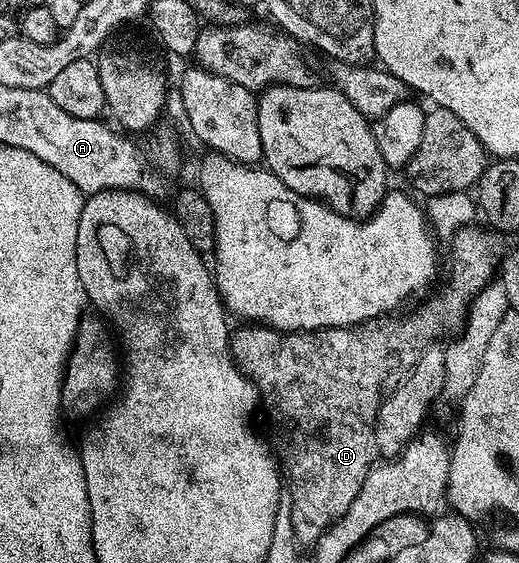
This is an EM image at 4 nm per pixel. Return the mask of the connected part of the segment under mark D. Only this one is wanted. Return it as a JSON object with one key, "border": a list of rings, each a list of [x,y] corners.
{"border":[[[484,228],[476,229],[452,238],[453,270],[449,273],[449,282],[437,294],[434,292],[425,299],[430,301],[423,302],[406,317],[386,315],[361,325],[350,325],[347,329],[306,329],[299,333],[278,333],[264,325],[245,323],[242,329],[234,328],[230,332],[229,351],[242,373],[253,381],[260,404],[263,409],[265,405],[269,425],[273,428],[271,445],[287,486],[288,500],[289,497],[293,500],[289,505],[289,521],[297,532],[297,541],[306,541],[309,547],[316,546],[325,530],[338,521],[351,503],[355,503],[363,479],[367,479],[379,457],[375,427],[381,404],[412,373],[423,351],[440,342],[441,336],[449,339],[465,328],[469,304],[494,280],[499,265],[498,238]]]}

